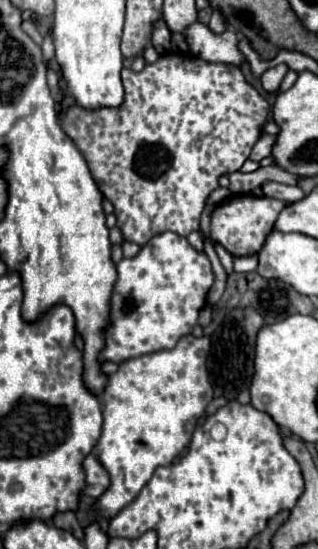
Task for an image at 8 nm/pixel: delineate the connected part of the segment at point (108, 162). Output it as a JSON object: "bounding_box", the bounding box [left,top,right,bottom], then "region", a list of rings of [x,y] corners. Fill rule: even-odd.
{"bounding_box":[61,53,269,247],"region":[[[169,53],[169,55],[161,55],[155,63],[145,65],[143,71],[135,73],[131,69],[123,69],[121,71],[121,81],[125,87],[125,97],[123,103],[119,107],[99,107],[99,109],[81,109],[81,107],[71,107],[65,113],[65,119],[61,123],[63,131],[73,139],[73,143],[77,145],[77,149],[81,151],[81,155],[85,157],[89,171],[99,187],[99,191],[103,193],[105,199],[109,199],[115,207],[115,215],[117,215],[117,227],[123,233],[125,241],[133,241],[139,247],[147,245],[155,235],[161,235],[165,231],[173,231],[181,237],[187,237],[191,231],[199,231],[199,219],[201,213],[207,205],[209,195],[219,187],[217,179],[219,175],[225,173],[233,173],[239,171],[241,165],[245,163],[245,159],[249,157],[255,141],[261,135],[261,125],[267,121],[267,113],[269,113],[269,103],[245,81],[241,69],[237,65],[227,65],[227,63],[211,63],[205,61],[201,57],[195,57],[191,53]]]}

